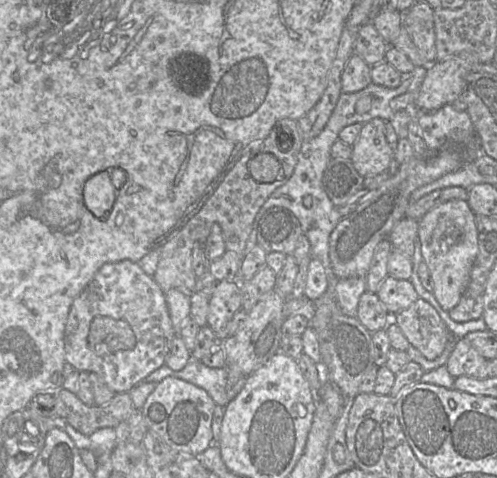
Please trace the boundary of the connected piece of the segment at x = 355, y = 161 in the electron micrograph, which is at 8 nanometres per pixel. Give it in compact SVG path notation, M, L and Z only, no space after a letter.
M375 118L363 123L359 136L351 145L350 161L363 177L388 173L395 166L394 151L385 135L386 121Z

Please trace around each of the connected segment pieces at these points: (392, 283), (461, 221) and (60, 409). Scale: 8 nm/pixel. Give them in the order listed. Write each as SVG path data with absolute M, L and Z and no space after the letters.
M391 276L381 282L375 294L391 314L409 308L420 299L410 281L398 280Z
M467 201L440 204L418 220L418 247L427 268L430 292L445 311L458 305L469 281L478 254L476 214Z
M57 387L37 392L31 398L28 408L40 415L63 418L67 424L81 430L87 435L91 435L98 429L105 427L115 428L121 422L127 422L128 418L133 413L135 406L129 392L117 393L109 403L103 406L96 406L87 405L74 393L63 387Z

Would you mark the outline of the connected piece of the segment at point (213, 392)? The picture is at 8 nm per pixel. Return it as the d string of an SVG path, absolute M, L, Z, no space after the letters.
M191 357L186 366L181 370L174 370L166 365L161 366L154 372L152 372L142 382L162 381L166 377L181 378L189 383L192 383L202 389L204 389L213 401L218 405L224 407L228 402L227 392L227 370L226 368L213 368L205 365L198 359Z

